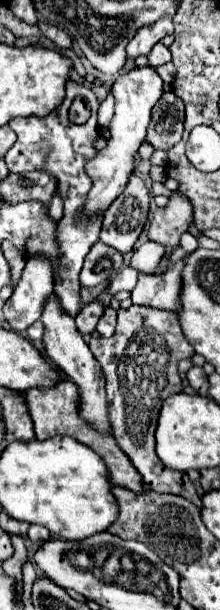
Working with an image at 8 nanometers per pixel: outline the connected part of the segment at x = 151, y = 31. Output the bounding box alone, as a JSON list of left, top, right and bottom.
[126,16,172,58]

